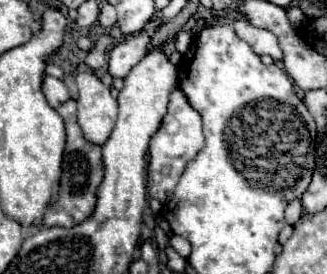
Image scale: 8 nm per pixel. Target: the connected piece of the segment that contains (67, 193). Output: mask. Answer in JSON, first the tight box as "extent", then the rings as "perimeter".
{"extent":[42,99,104,229],"perimeter":[[[68,99],[66,103],[62,103],[56,111],[60,113],[60,117],[66,123],[68,141],[66,141],[64,163],[62,163],[58,201],[46,209],[46,213],[42,217],[42,227],[66,227],[66,229],[70,229],[70,227],[78,225],[78,221],[84,221],[86,217],[90,217],[90,213],[94,213],[96,191],[98,191],[98,185],[102,183],[102,177],[104,177],[102,147],[84,139],[84,133],[76,121],[76,101],[74,99]]]}

